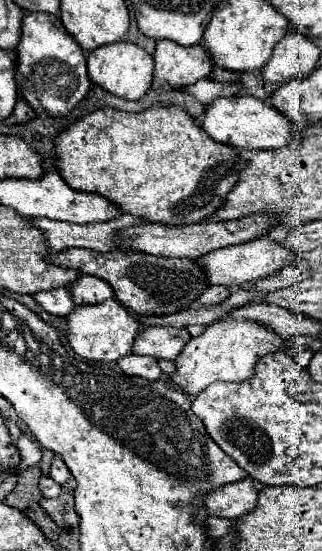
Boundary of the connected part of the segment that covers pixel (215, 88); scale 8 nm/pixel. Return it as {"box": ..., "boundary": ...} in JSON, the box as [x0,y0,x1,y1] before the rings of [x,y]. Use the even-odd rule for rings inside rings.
{"box":[182,79,240,105],"boundary":[[[202,79],[194,85],[182,87],[184,93],[188,93],[190,97],[194,97],[196,101],[200,101],[202,105],[212,105],[214,99],[218,97],[232,97],[236,95],[240,89],[240,83],[216,83],[212,79]]]}

